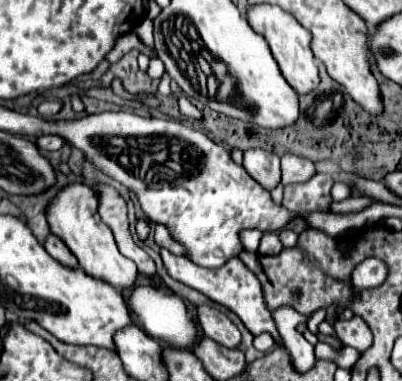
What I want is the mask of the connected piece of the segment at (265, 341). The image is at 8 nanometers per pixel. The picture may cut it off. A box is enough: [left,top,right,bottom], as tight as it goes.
[254,332,274,352]

